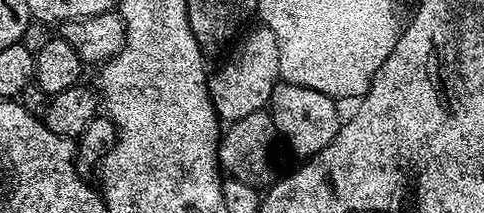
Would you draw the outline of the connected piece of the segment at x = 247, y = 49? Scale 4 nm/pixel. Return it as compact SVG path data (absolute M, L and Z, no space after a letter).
M256 24L237 37L229 52L220 72L209 77L208 86L214 111L223 121L233 122L261 111L269 103L279 79L279 42L266 25Z

